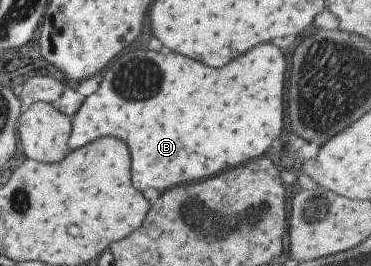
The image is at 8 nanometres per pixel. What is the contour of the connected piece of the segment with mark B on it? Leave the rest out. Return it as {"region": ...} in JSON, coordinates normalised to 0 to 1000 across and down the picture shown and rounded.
{"region":[[[701,165],[604,256],[577,263],[480,203],[437,211],[437,195],[399,188],[340,195],[318,211],[296,256],[280,259],[259,346],[235,361],[189,444],[183,556],[216,556],[270,511],[334,526],[356,594],[350,669],[367,714],[447,714],[469,692],[561,669],[609,632],[695,594],[749,519],[749,504],[760,549],[768,549],[782,511],[776,417],[771,387],[760,383],[760,357],[776,342],[787,199],[776,184],[760,211],[744,173]]]}

